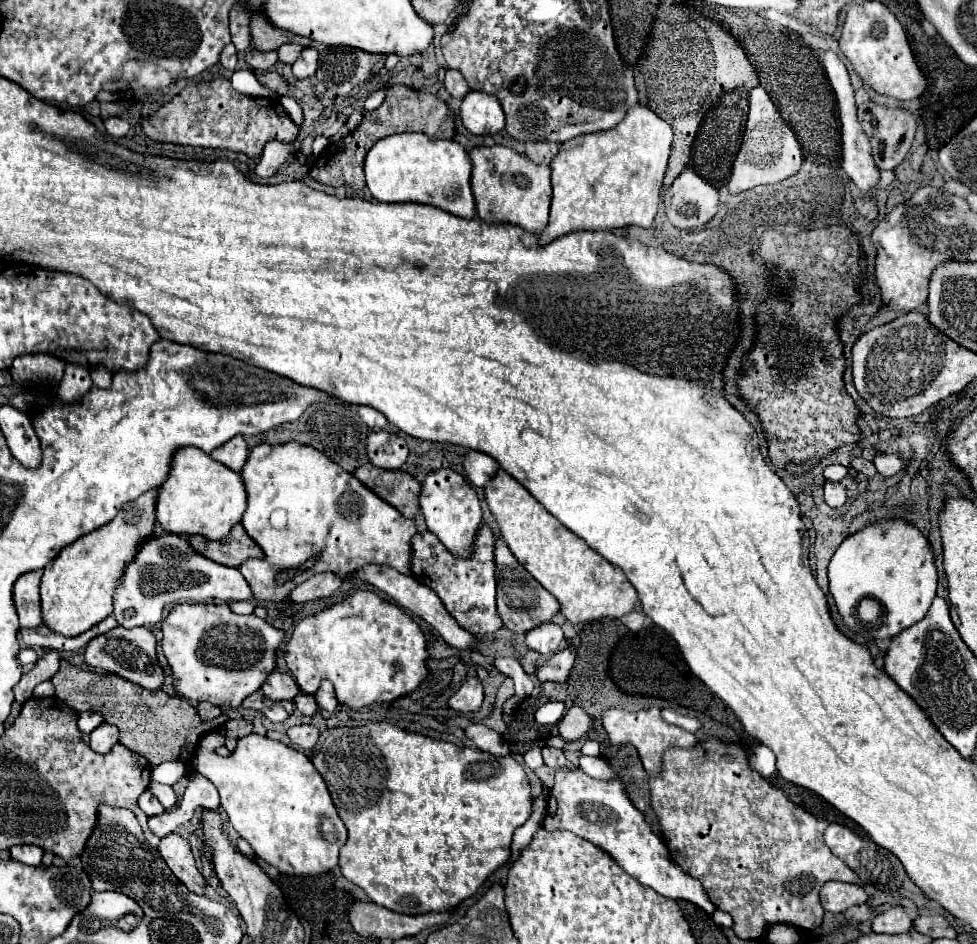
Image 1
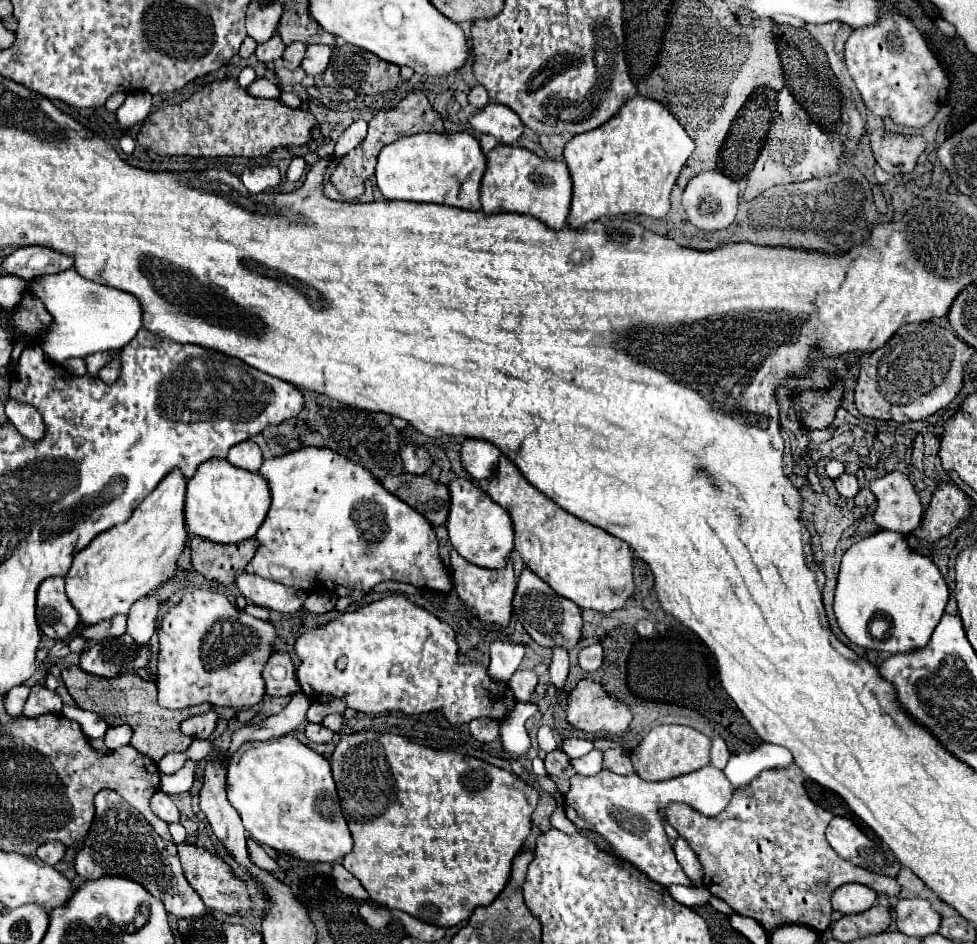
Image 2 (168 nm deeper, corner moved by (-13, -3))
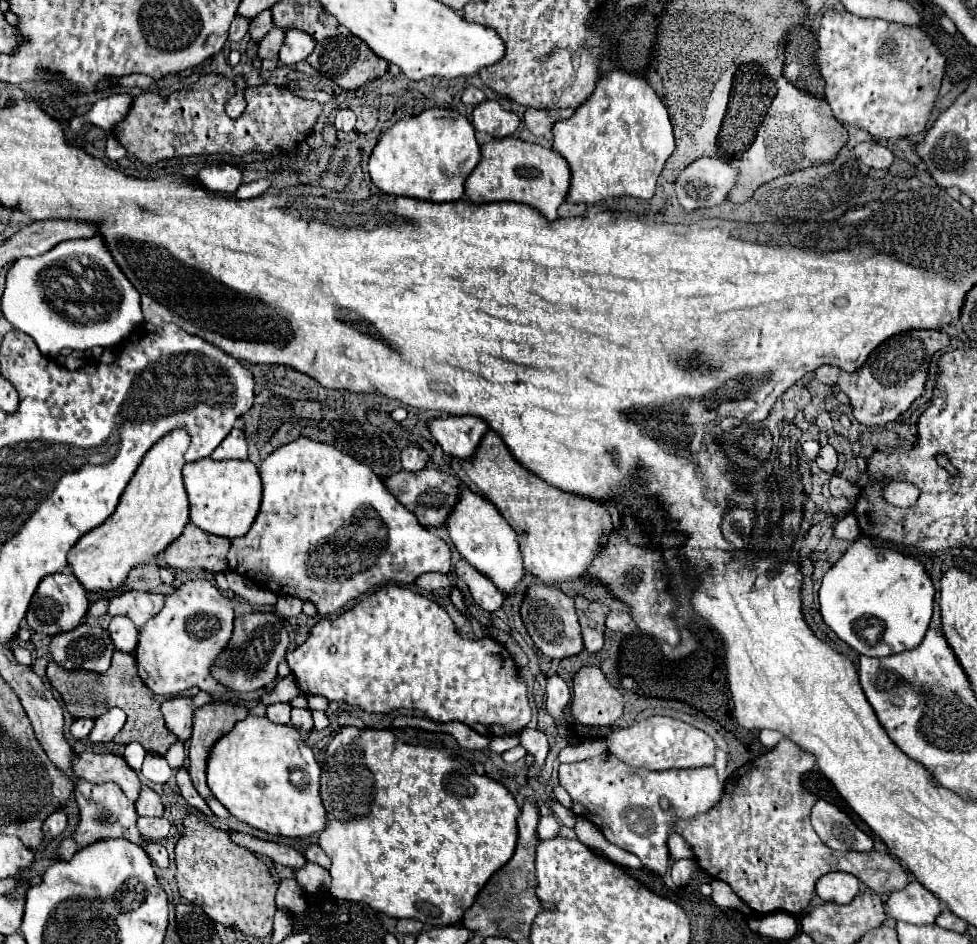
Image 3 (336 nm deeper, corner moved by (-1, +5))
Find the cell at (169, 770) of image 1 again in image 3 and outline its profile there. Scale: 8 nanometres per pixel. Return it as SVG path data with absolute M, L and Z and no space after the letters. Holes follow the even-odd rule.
M147 753L145 755L145 763L143 763L143 775L153 781L153 783L167 783L167 779L171 777L171 767L167 765L163 755L157 753Z

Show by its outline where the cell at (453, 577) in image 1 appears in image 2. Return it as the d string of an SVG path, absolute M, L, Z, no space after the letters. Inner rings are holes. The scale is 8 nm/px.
M457 551L449 553L449 571L453 579L453 589L457 591L457 597L463 601L465 611L469 617L475 617L483 625L497 625L505 629L511 621L511 599L515 593L515 573L511 559L507 559L507 565L503 569L483 569L477 565L469 565Z

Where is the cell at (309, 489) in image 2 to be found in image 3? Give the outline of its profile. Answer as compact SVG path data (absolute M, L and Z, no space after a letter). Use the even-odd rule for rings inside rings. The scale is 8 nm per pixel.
M299 437L279 449L275 449L259 467L261 471L261 481L263 481L263 501L261 501L261 511L255 519L255 523L251 525L249 533L239 537L239 539L231 539L231 549L227 555L229 561L229 569L243 575L245 579L249 579L253 585L263 587L273 591L275 595L293 595L299 597L303 601L311 601L317 607L319 615L329 615L339 611L341 607L345 607L351 599L357 599L359 595L367 593L373 587L385 585L385 583L403 583L403 585L411 585L415 583L415 579L423 573L429 571L439 571L439 573L449 573L451 569L451 547L439 539L431 529L425 529L419 525L419 521L415 519L415 515L411 515L411 511L407 511L385 487L385 483L363 463L355 461L353 457L341 453L339 449L335 449L333 445L327 443L319 443L307 437Z

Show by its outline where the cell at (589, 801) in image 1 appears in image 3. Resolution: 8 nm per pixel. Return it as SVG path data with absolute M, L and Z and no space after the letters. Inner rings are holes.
M609 751L585 761L561 763L559 781L571 795L573 813L577 817L585 817L595 823L609 843L637 855L647 869L661 875L669 865L667 839L675 831L675 821L687 821L699 813L707 813L723 797L723 785L719 783L713 767L649 771L629 767ZM661 795L671 803L667 811L659 807Z

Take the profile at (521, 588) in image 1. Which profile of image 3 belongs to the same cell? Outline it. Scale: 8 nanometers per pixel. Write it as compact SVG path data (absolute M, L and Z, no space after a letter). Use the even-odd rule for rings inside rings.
M549 585L531 587L521 605L521 617L531 639L543 651L545 657L565 659L583 651L583 637L581 637L581 627L579 627L573 599L567 597L561 589L549 587Z

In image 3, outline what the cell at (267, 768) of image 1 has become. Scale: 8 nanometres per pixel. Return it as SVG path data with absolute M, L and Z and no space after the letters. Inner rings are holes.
M249 715L247 719L237 721L229 733L215 741L207 757L207 785L211 793L225 805L231 815L271 835L309 837L325 827L327 817L319 797L319 775L321 769L315 761L315 755L295 727L277 725L267 717L257 715Z

